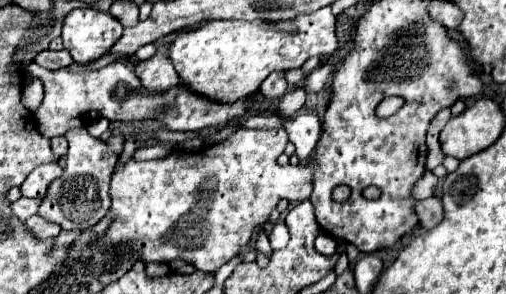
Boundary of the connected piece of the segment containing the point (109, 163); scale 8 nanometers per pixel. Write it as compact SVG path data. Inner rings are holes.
M83 126L73 128L65 134L67 142L69 142L69 152L67 152L67 166L61 178L57 178L49 188L45 198L41 200L41 206L37 210L37 214L41 218L45 218L47 222L41 222L41 218L33 216L29 220L25 220L25 228L37 236L39 240L47 240L53 236L59 236L57 226L61 226L61 230L89 230L93 228L111 208L111 196L109 196L109 180L111 180L111 172L117 164L117 154L113 154L109 150L109 146L105 142L101 142L99 138L93 138L87 134L87 130Z

